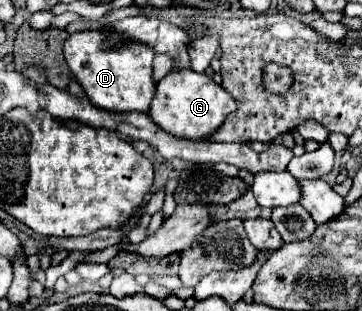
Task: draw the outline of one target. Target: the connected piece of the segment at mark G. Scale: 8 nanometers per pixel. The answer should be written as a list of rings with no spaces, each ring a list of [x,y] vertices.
[[[174,70],[158,82],[158,90],[150,106],[150,118],[172,136],[186,140],[206,140],[210,134],[214,134],[216,126],[222,126],[224,118],[234,110],[234,98],[210,76],[194,70]]]

